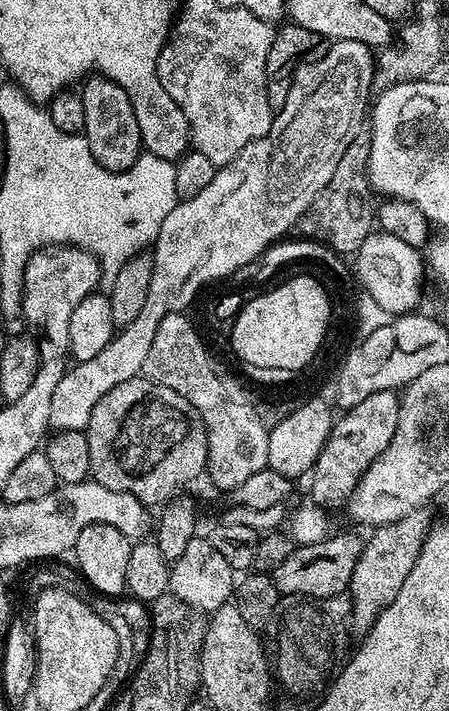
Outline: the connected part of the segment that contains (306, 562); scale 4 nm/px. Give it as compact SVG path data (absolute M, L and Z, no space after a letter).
M340 532L337 536L336 533L330 534L322 542L293 547L291 554L286 558L286 562L282 562L282 566L278 566L270 573L272 581L276 583L280 593L286 596L309 596L310 598L343 596L347 593L348 583L354 574L354 566L358 566L358 558L364 549L364 541L365 537L359 536L356 532Z

